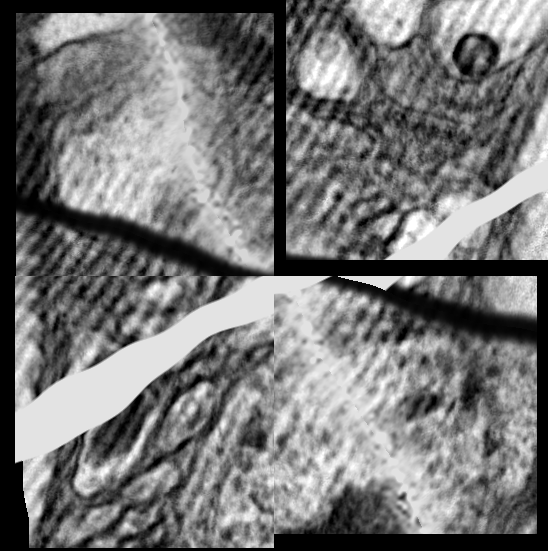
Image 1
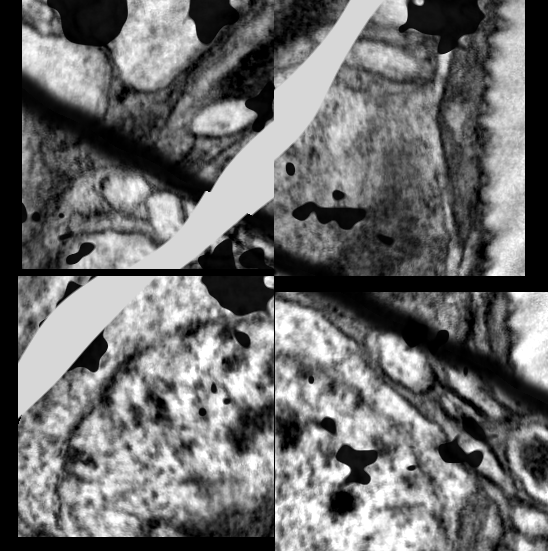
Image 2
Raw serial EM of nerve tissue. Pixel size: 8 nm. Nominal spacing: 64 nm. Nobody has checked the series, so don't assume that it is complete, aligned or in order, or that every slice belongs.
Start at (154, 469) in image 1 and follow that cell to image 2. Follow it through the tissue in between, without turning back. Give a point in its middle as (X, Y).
(530, 523)

